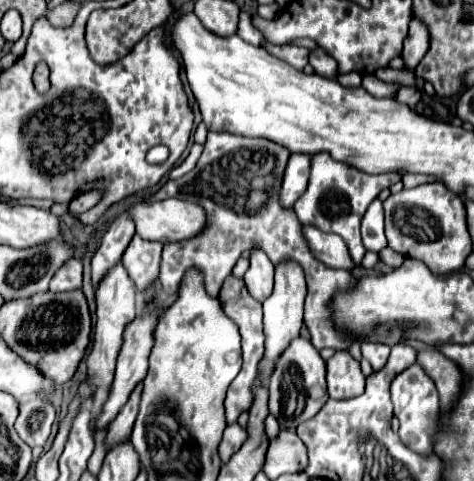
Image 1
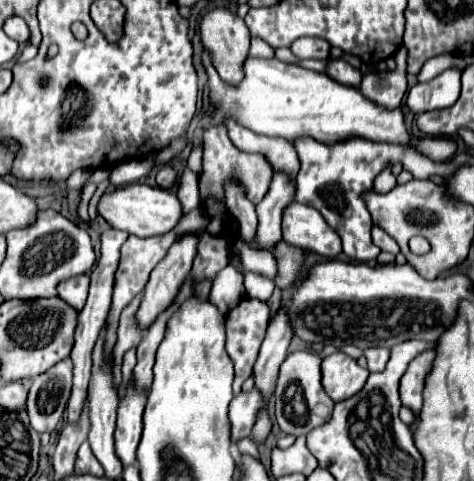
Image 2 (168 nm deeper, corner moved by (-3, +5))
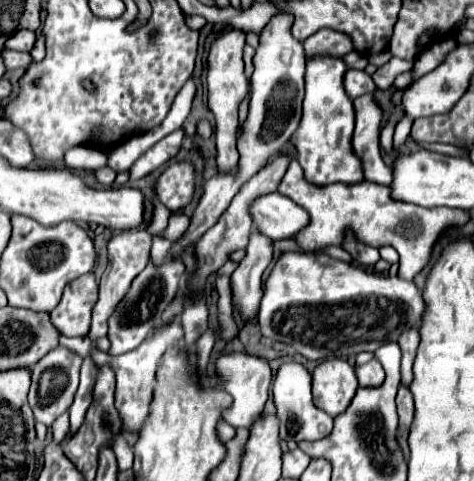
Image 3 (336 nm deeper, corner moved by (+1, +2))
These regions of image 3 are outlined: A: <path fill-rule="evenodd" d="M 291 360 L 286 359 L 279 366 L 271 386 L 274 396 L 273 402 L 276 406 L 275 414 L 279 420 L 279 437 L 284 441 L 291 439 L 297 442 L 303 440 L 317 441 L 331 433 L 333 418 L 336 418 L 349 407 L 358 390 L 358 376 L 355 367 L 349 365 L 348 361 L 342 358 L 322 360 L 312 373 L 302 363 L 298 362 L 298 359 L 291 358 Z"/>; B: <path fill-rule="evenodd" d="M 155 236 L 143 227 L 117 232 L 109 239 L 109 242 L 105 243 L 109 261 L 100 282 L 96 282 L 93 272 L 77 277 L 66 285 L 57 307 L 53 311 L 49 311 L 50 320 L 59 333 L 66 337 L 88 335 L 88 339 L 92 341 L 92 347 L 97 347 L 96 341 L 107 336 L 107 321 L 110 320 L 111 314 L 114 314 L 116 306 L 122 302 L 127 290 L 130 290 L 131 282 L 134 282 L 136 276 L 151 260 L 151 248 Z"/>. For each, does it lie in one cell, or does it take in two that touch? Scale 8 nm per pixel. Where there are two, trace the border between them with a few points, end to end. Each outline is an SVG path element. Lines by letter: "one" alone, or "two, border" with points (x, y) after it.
A: two, border (311, 373), (310, 390), (313, 402), (332, 418)
B: two, border (99, 283), (98, 298), (90, 313), (87, 334)

